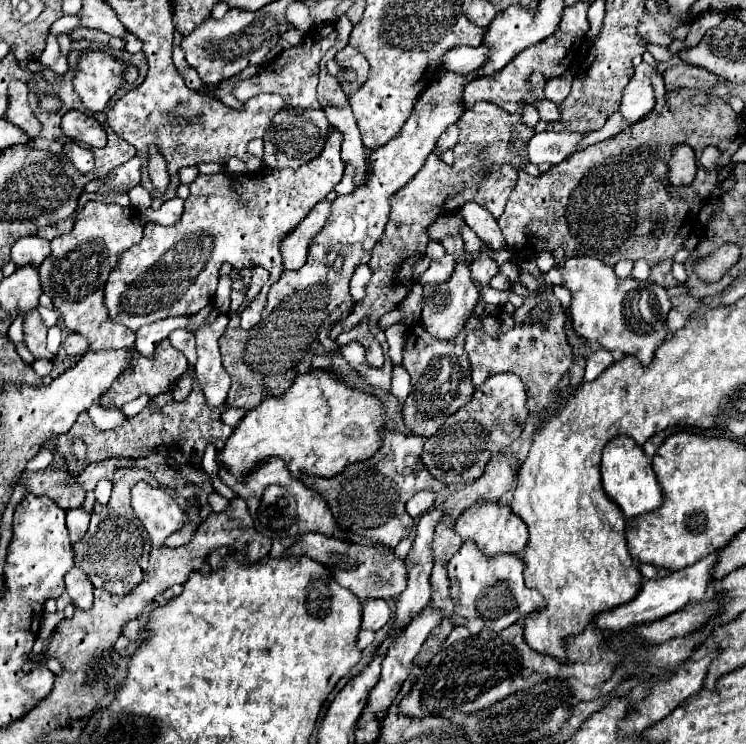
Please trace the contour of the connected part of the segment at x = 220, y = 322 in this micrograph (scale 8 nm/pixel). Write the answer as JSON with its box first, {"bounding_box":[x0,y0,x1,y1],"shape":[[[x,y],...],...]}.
{"bounding_box":[196,316,230,406],"shape":[[[218,316],[212,324],[206,322],[196,330],[196,376],[210,406],[222,406],[230,390],[230,376],[220,362],[218,338],[224,334],[228,316]]]}

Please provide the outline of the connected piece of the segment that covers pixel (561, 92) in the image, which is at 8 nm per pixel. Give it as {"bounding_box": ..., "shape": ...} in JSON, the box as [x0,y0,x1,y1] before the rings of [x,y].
{"bounding_box":[544,70,574,104],"shape":[[[566,70],[566,74],[562,74],[558,78],[550,78],[546,82],[546,88],[544,88],[546,98],[550,98],[554,104],[562,102],[568,96],[568,92],[570,92],[572,78],[574,78],[574,72],[570,72],[570,70]]]}

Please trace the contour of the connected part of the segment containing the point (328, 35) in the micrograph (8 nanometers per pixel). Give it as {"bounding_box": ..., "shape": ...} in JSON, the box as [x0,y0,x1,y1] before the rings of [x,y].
{"bounding_box":[232,24,336,108],"shape":[[[320,24],[314,26],[302,40],[300,46],[294,46],[290,50],[284,50],[282,54],[278,54],[272,62],[264,64],[262,70],[252,76],[246,78],[242,82],[236,82],[232,94],[240,100],[240,102],[248,102],[250,98],[262,94],[262,92],[270,92],[270,94],[278,94],[284,98],[284,102],[288,106],[302,106],[302,108],[320,108],[318,100],[316,100],[316,86],[318,86],[318,62],[322,60],[322,56],[326,54],[328,48],[332,48],[336,42],[336,26],[332,24]]]}

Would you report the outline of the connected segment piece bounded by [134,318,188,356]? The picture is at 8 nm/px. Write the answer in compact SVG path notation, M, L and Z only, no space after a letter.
M164 318L162 322L154 322L152 326L142 326L136 332L134 348L144 356L152 356L158 342L168 338L170 332L174 332L176 328L186 328L186 326L188 326L188 318Z

